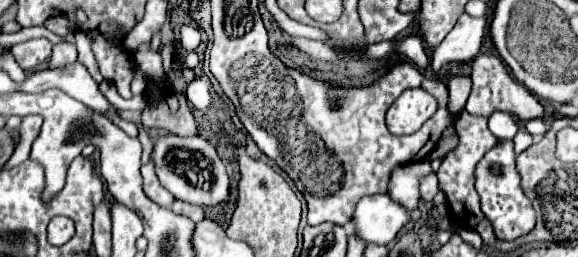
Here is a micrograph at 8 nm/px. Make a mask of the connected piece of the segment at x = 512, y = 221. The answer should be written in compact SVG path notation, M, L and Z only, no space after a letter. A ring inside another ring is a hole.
M500 141L500 145L494 147L490 153L486 153L476 167L476 191L482 199L482 211L494 225L494 231L500 239L516 239L532 231L536 225L536 213L532 209L530 199L522 191L514 159L516 155L512 149L512 141ZM494 165L500 167L500 173L492 173Z

